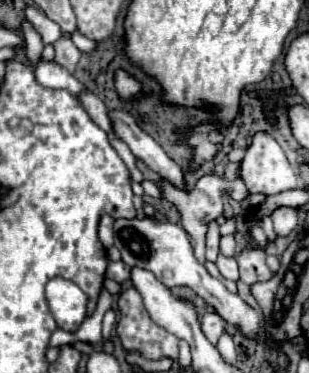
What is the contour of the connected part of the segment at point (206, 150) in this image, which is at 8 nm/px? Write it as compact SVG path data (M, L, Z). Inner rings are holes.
M198 125L186 141L194 145L194 163L200 165L202 161L212 159L216 155L222 143L222 135L216 131L214 125Z

